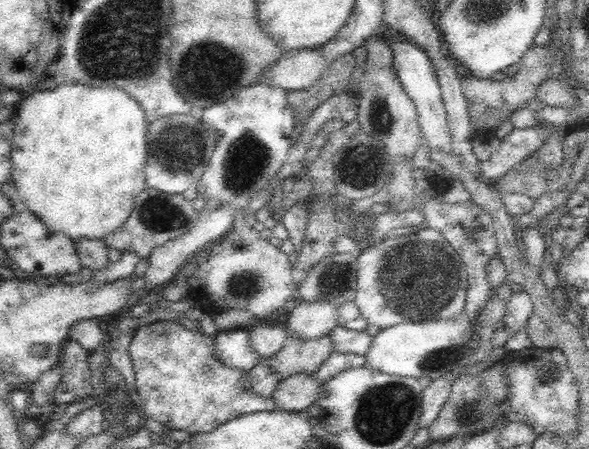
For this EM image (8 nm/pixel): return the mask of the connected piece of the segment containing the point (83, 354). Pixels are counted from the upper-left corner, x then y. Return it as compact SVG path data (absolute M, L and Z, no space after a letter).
M68 339L63 344L61 358L63 358L64 377L52 393L51 409L53 411L58 411L81 399L93 397L90 383L92 371L89 361L90 353L77 341Z

